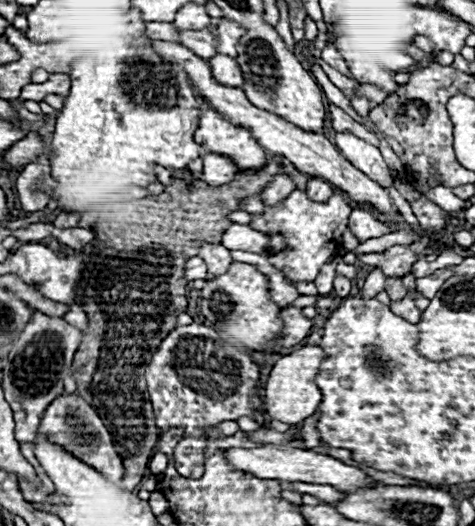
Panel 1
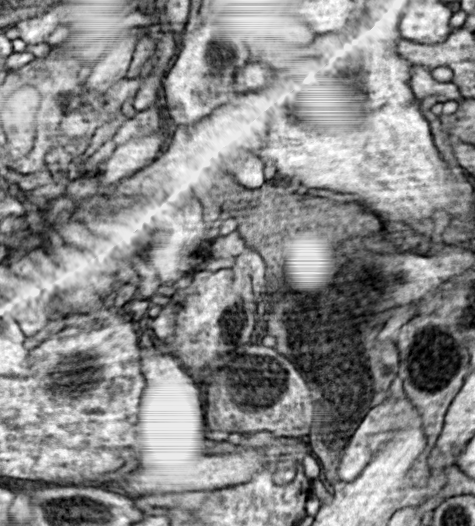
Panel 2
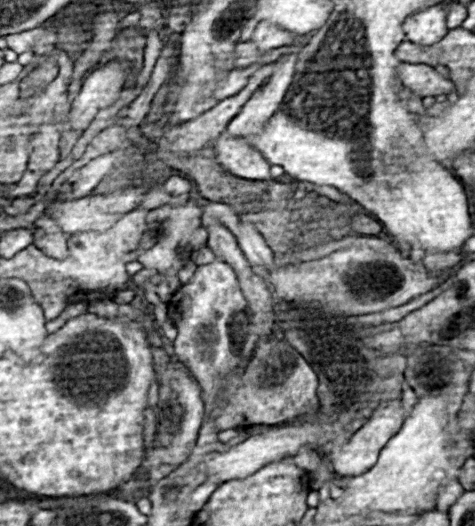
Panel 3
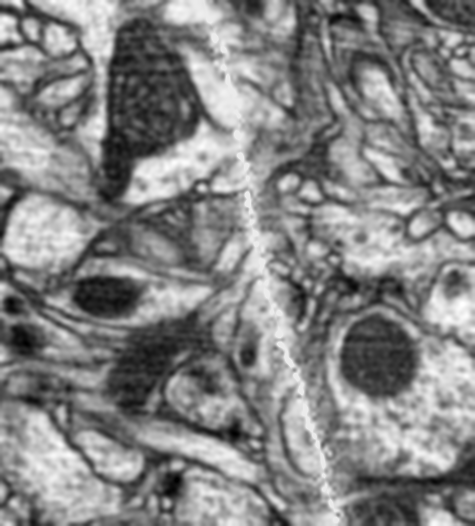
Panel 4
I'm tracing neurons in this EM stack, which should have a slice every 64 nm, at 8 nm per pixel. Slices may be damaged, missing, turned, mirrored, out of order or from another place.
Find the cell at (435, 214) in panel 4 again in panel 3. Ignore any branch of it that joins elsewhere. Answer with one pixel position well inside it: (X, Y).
(53, 245)

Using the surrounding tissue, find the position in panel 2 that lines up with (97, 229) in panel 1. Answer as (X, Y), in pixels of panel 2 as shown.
(379, 231)

